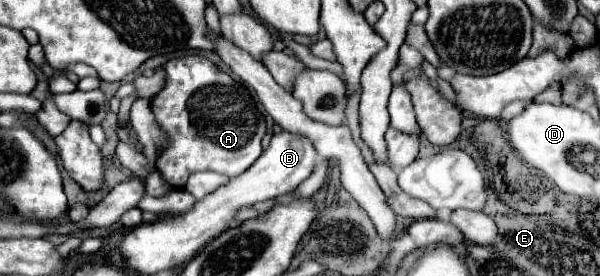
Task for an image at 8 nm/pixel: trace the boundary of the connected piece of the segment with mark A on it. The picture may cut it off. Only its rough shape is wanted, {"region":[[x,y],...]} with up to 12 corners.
{"region":[[198,54],[174,58],[150,104],[162,178],[232,178],[262,154],[246,86]]}

